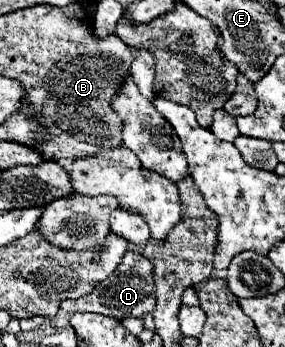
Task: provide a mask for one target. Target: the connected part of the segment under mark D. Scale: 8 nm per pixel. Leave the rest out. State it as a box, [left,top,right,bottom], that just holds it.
[62,251,156,319]

